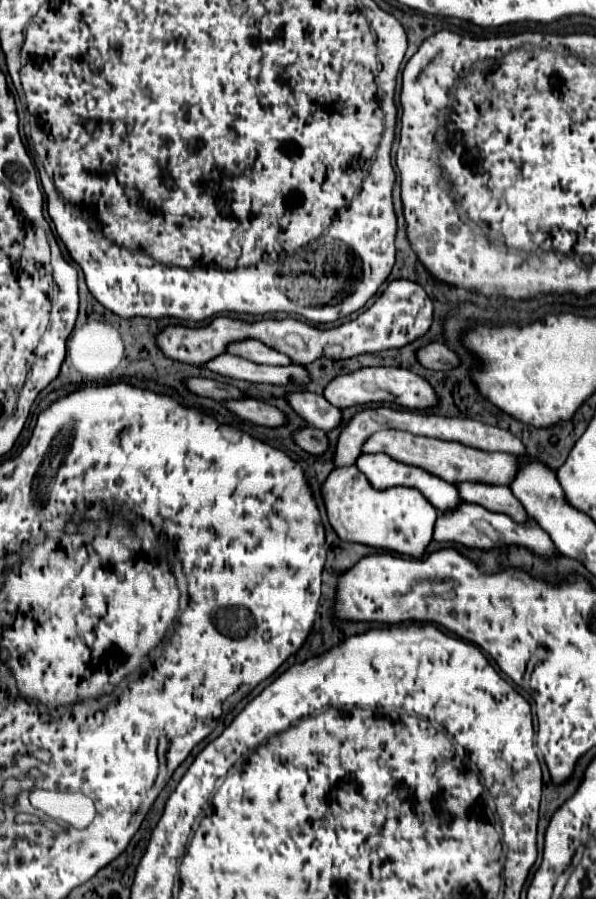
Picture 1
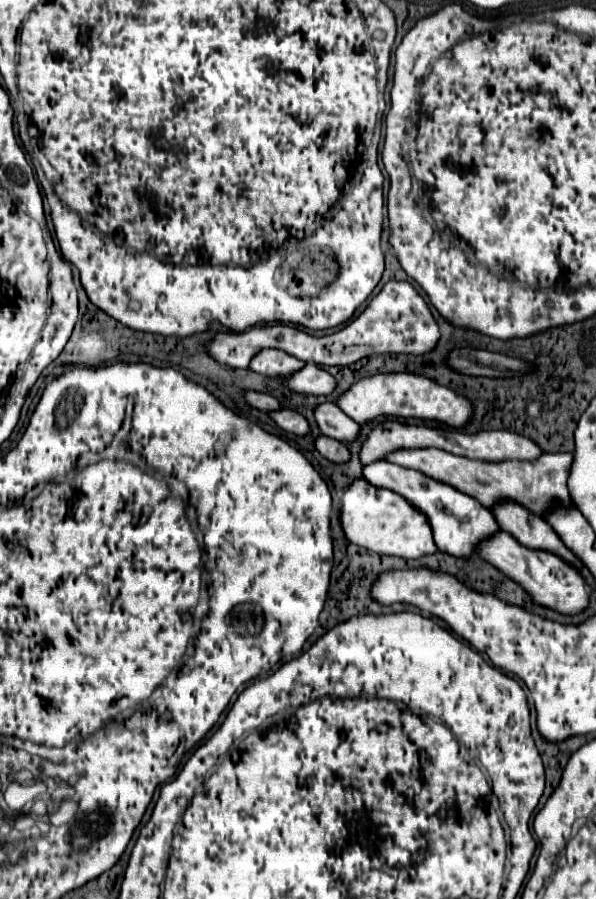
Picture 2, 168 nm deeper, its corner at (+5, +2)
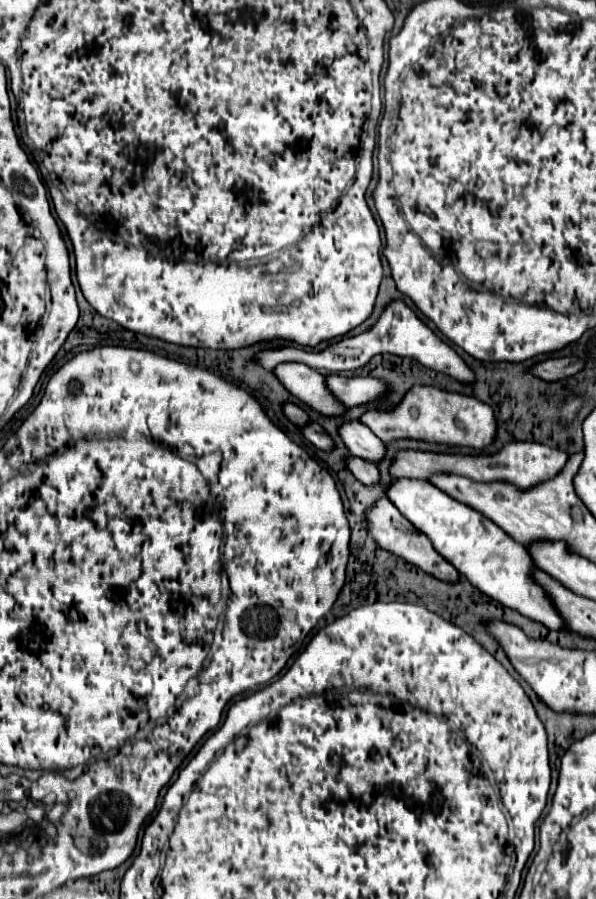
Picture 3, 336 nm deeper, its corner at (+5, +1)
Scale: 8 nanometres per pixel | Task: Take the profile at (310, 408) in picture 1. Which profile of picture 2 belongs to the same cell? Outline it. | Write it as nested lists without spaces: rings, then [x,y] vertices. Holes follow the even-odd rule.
[[[322,403],[316,409],[316,423],[322,435],[338,439],[342,443],[356,441],[360,433],[360,425],[352,421],[344,411],[340,411],[336,403]]]

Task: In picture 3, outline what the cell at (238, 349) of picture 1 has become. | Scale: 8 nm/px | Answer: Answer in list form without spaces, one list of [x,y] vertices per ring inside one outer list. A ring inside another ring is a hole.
[[[284,362],[274,368],[274,376],[292,396],[318,410],[320,414],[332,416],[344,412],[344,406],[338,404],[332,394],[328,394],[328,388],[324,386],[324,376],[318,370],[298,362]]]

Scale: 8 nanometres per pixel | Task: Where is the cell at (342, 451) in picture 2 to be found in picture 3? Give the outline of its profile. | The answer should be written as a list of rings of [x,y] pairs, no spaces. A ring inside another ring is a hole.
[[[348,454],[344,460],[346,460],[348,470],[350,470],[360,482],[364,482],[364,484],[372,484],[372,482],[378,480],[378,468],[376,468],[374,462],[362,460],[362,458],[352,456],[352,454]]]

